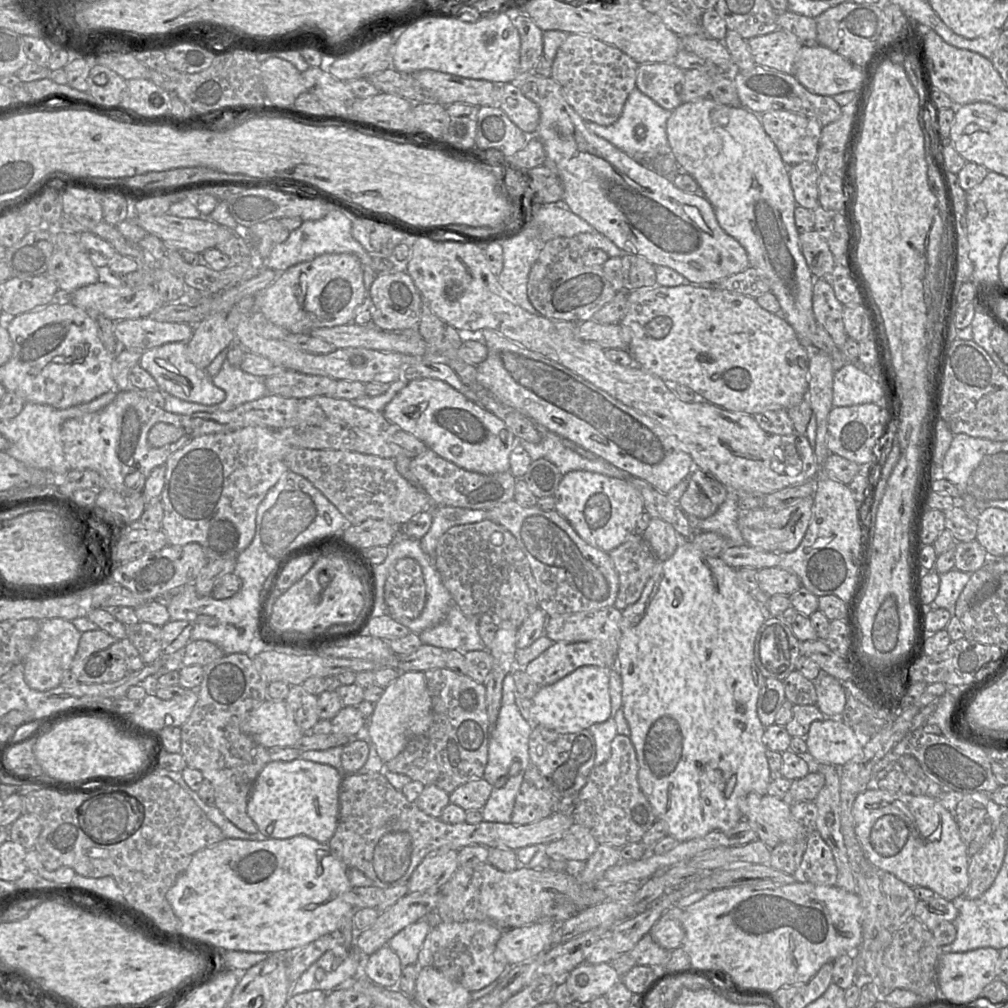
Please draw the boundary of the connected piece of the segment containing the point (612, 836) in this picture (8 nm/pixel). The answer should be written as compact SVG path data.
M617 734L611 743L611 756L603 764L594 766L586 785L580 790L574 821L585 826L598 844L622 848L641 842L643 835L657 821L657 817L638 782L639 764L630 737Z

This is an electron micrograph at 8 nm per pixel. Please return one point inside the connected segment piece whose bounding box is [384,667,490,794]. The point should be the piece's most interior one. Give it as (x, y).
(454, 750)

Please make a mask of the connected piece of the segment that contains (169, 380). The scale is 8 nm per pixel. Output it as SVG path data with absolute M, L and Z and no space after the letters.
M170 342L148 349L142 353L139 364L153 376L163 393L203 405L218 404L225 399L225 391L213 384L206 370L199 369L190 361L186 342Z

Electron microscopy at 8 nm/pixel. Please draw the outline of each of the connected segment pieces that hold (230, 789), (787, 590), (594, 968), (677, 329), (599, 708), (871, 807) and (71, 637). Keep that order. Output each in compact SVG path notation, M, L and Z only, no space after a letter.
M245 653L225 654L203 669L203 680L197 688L198 701L181 727L181 754L187 767L199 770L203 778L212 784L215 792L214 805L221 813L240 830L256 834L258 829L247 814L247 803L257 776L271 760L268 750L242 731L242 723L253 709L268 699L268 682Z
M775 567L758 570L757 582L761 590L768 596L790 596L802 587L802 583L796 574Z
M583 962L564 977L575 1002L587 1006L594 998L604 996L609 989L622 980L610 963L591 964Z
M685 284L674 287L655 285L627 291L627 312L620 324L629 329L629 349L636 366L651 372L668 384L686 385L700 394L706 401L732 412L745 412L755 415L768 410L789 409L804 398L808 398L809 365L811 351L808 351L799 341L792 326L780 314L773 314L763 309L748 295L722 290L712 285Z
M582 666L558 682L541 687L532 698L531 723L558 733L576 733L595 723L603 723L611 714L609 670Z
M866 789L856 797L852 815L864 855L877 870L893 874L912 888L929 888L949 901L963 897L969 886L970 856L948 804L928 796Z
M51 618L41 621L33 646L23 661L26 684L37 691L47 691L61 684L64 673L70 669L82 633L69 620Z

